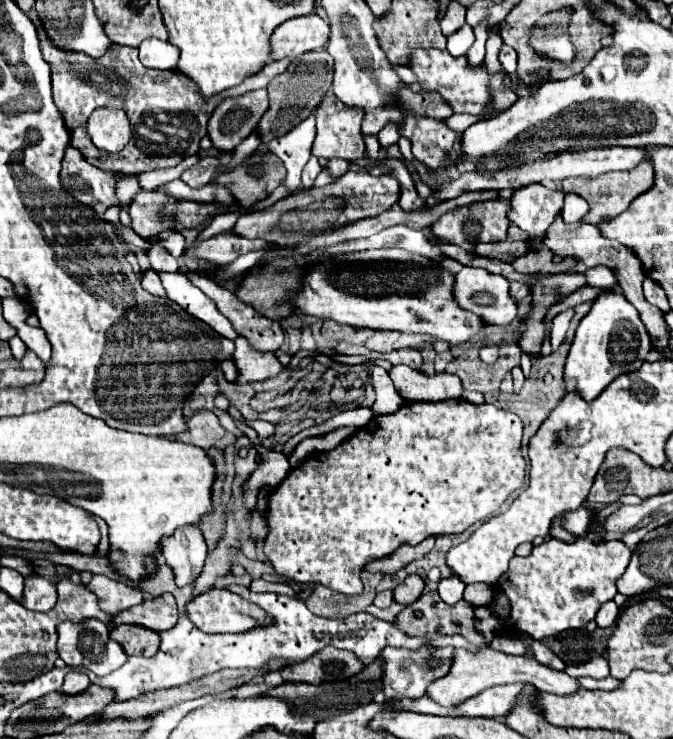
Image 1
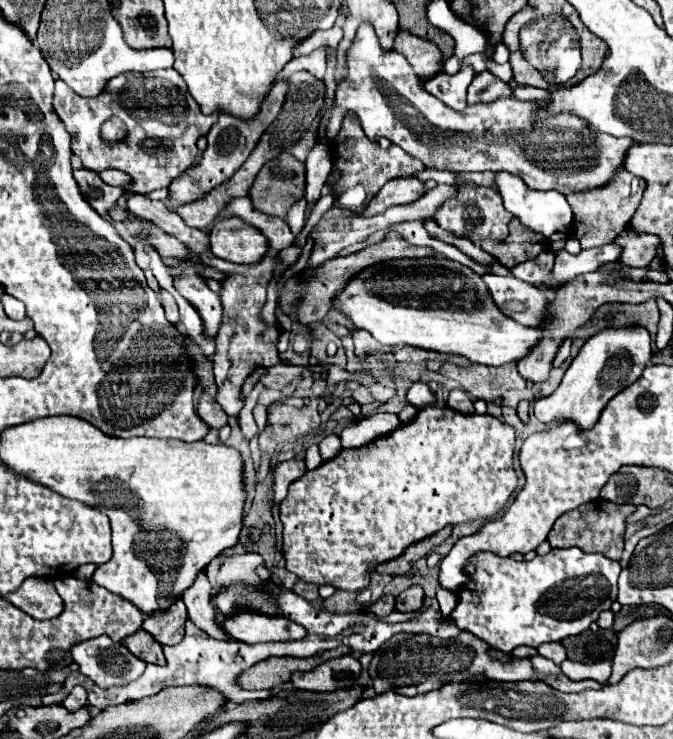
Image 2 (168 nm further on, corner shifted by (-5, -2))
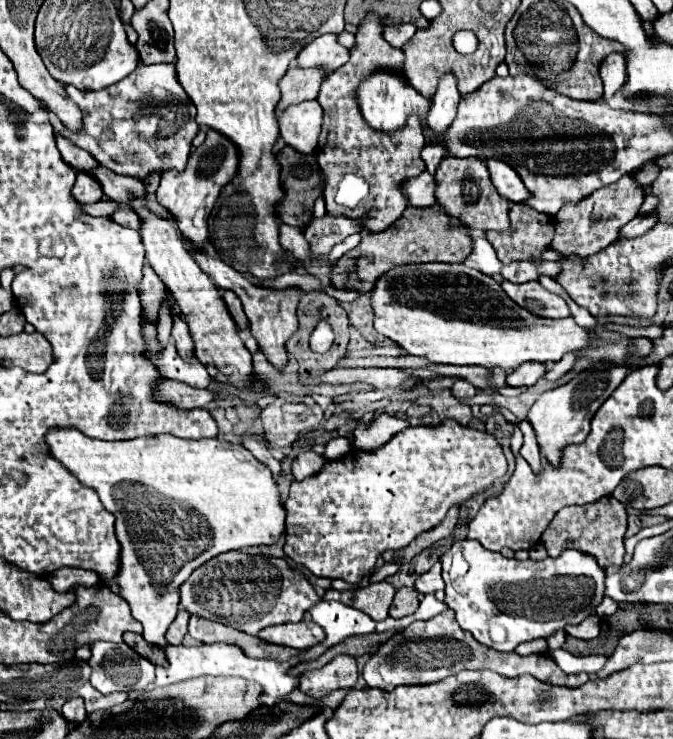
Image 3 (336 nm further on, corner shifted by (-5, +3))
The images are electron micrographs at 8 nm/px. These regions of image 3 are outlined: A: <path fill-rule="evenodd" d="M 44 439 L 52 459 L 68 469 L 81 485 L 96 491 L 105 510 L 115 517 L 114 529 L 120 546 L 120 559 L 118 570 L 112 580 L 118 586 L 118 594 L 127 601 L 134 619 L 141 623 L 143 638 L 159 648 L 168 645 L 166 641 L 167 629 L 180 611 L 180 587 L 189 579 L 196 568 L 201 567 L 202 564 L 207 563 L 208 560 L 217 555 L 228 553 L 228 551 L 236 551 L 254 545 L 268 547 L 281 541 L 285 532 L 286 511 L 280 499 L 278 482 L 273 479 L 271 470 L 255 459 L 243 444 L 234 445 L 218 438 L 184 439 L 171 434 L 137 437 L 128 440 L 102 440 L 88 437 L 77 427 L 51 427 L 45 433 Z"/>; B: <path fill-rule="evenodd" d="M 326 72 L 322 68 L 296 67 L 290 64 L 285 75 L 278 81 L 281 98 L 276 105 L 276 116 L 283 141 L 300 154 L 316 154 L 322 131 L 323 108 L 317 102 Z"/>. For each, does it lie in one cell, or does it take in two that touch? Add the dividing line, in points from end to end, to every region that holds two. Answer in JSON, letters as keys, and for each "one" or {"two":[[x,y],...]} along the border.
{"A":"one","B":{"two":[[316,100],[307,99],[290,105],[279,117]]}}

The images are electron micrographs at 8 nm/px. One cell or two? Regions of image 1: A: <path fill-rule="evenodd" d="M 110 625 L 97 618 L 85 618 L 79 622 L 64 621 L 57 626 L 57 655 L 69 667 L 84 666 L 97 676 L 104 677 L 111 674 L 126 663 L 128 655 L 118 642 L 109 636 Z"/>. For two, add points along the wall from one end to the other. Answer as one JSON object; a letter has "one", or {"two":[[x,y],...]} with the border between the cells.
{"A":"one"}

